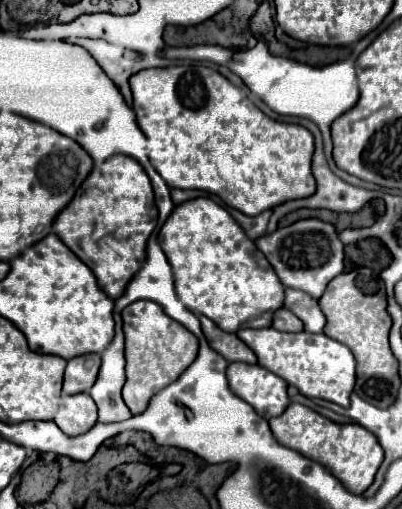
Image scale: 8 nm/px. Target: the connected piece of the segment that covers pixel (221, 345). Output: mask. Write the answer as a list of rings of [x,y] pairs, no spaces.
[[[199,316],[199,320],[201,320],[203,334],[207,336],[207,342],[211,344],[211,348],[215,348],[215,352],[219,352],[227,362],[241,360],[241,362],[247,362],[247,364],[257,364],[253,350],[247,348],[247,344],[243,344],[235,334],[223,332],[207,316]]]

